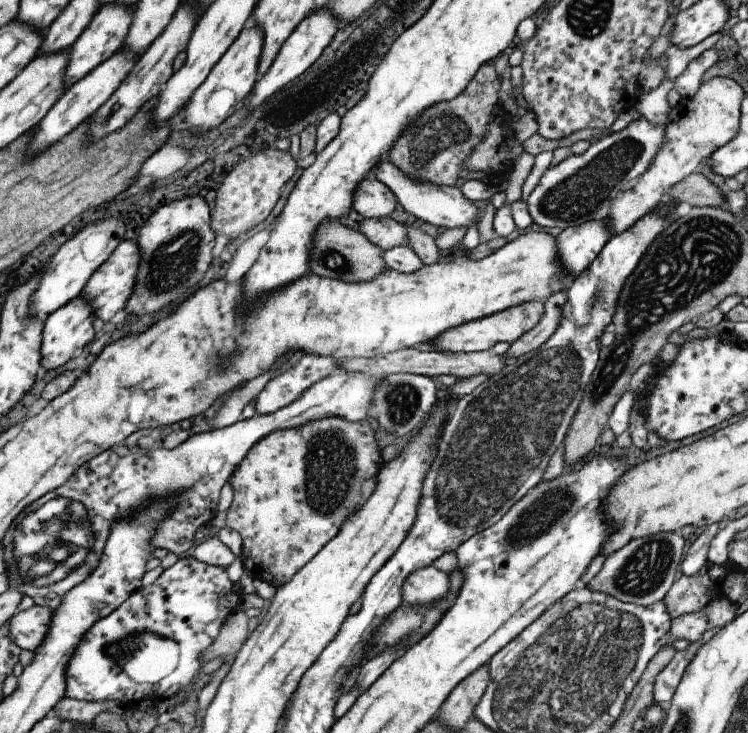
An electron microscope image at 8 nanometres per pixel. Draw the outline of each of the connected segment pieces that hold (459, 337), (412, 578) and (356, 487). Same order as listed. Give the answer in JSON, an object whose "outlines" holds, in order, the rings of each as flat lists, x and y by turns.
{"outlines":[[[529,301,520,305,506,308,498,313,475,319,467,323,448,328,437,335,430,343,443,354,470,353,471,351,484,351,495,343,504,342,511,344,519,336,531,330,543,314,543,303]],[[432,565,421,568,415,572,411,572,405,580,405,584,401,586,401,600,405,604,411,606,429,606,439,602,441,598,445,598,445,594,449,592,449,574,436,570]],[[327,416,327,418,319,418,317,421,307,422,299,427,275,430,275,432,267,434,265,438,261,438,249,448,247,454,243,456,243,460,239,462,239,465,233,470,233,474,227,480,233,492,233,500,225,512,226,527,235,530,241,536,241,554,239,554,239,557,243,571,249,578,260,579,277,588,282,583,288,582,305,564,309,563,309,560,313,559,313,556,317,555,317,552,321,551,321,548,325,547,325,544,329,543,329,540,337,535,347,516,353,515,355,512,355,506,361,498,360,487,363,481,376,476,380,470,382,458,373,436,374,431,369,420,349,422,349,420,339,416]]]}

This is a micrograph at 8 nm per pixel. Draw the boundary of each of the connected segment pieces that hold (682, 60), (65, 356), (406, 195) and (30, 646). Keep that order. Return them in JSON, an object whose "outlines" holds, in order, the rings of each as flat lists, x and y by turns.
{"outlines":[[[714,32,709,36,706,36,689,48,679,49,675,45,671,45,664,49,666,55,666,72,664,78,674,82,674,79,685,69,685,66,692,59,696,58,706,49,710,49,719,38,724,35,723,32]],[[83,295,69,300,64,306,57,308,43,318,42,342,40,343,40,375,45,370,53,370,75,357,91,342,94,336,93,322,96,320,88,300]],[[389,159,376,162,376,165,370,170,369,174,373,175,381,184,384,184,396,198,399,206,433,226,445,226,446,229,464,226,466,229,470,226,471,220,475,218,476,208,470,200,463,198,461,192,456,187,437,186,433,183,418,183,418,180,410,179,410,176,404,175]],[[33,605,23,612,15,613,7,621,10,640,22,650,35,653,47,635,53,610]]]}

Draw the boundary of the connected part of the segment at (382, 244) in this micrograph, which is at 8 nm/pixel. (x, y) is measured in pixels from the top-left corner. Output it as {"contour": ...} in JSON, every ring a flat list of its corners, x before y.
{"contour":[[390,217,381,219,361,219,357,220,355,230,359,231,366,239,382,250,396,247,397,245,406,246,405,224,399,224]]}

